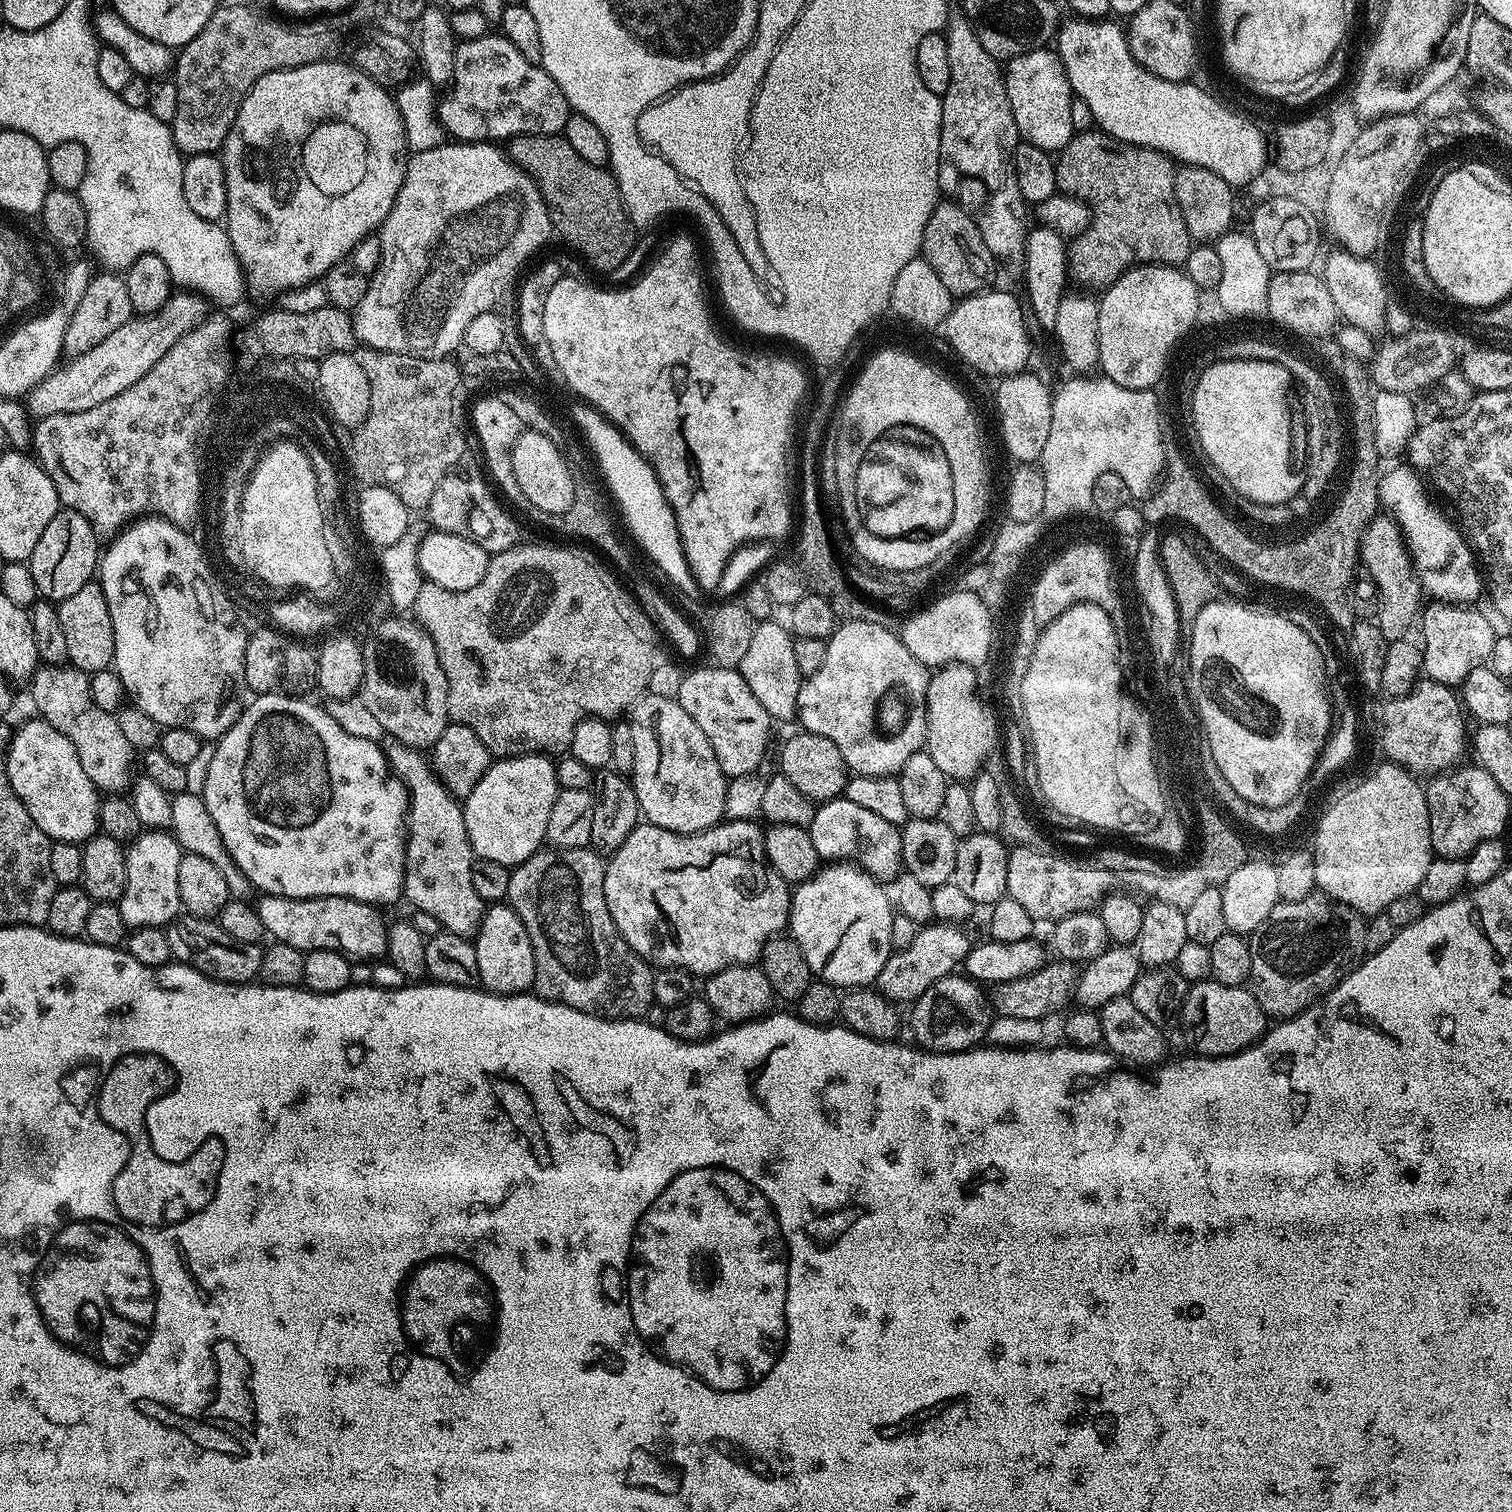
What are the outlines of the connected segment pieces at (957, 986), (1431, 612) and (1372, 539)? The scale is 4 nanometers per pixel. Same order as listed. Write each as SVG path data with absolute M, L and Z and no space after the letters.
M964 974L944 976L934 982L934 986L927 988L911 1005L911 1039L925 1053L967 1052L969 1048L977 1047L987 1037L990 1019L989 1005L985 997L984 1000L980 997L979 990L977 981Z
M1447 602L1433 603L1433 608L1425 607L1422 612L1424 618L1424 640L1422 639L1422 651L1424 654L1423 675L1435 684L1446 684L1449 686L1463 685L1467 678L1476 668L1483 668L1490 658L1490 649L1498 635L1497 629L1492 629L1492 624L1479 612L1476 606L1457 606Z
M1377 514L1372 517L1371 523L1365 528L1363 538L1360 540L1360 562L1376 583L1380 604L1376 621L1379 629L1382 630L1383 637L1389 643L1405 639L1415 616L1417 619L1420 612L1422 586L1408 557L1403 536L1390 516Z

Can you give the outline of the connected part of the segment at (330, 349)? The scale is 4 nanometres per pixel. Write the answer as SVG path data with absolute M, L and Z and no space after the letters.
M325 306L309 312L294 312L287 307L284 308L260 312L264 317L262 325L264 344L274 352L291 353L294 360L310 358L321 361L330 354L352 352L357 347L358 339L356 328L352 325L352 316L340 308Z

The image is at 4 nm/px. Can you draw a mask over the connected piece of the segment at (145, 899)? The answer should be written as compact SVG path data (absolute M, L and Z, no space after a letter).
M144 830L126 848L126 890L119 900L125 929L164 928L181 915L178 862L182 849L168 830Z

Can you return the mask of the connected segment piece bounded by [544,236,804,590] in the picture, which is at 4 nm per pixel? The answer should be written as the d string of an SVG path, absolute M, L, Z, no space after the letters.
M680 236L680 237L678 237L678 238L677 238L677 240L676 240L676 241L674 241L674 242L673 242L673 244L672 244L672 245L670 245L670 246L669 246L669 248L668 248L668 249L666 249L666 250L665 250L665 252L664 252L664 253L662 253L662 254L661 254L661 256L660 256L660 257L658 257L658 258L657 258L657 260L656 260L656 261L654 261L654 262L653 262L653 264L652 264L652 265L650 265L650 264L651 264L651 263L649 263L649 264L648 264L648 265L647 265L647 268L648 268L648 267L649 267L649 268L648 268L648 273L646 273L646 274L645 274L645 276L644 276L644 277L642 277L642 278L641 278L641 280L640 280L640 281L638 281L638 282L637 282L637 284L636 284L636 285L634 285L634 286L633 286L633 288L626 288L626 287L630 287L630 286L624 286L624 287L621 287L621 288L624 288L624 289L622 289L622 290L621 290L621 292L607 292L607 290L606 290L606 289L604 289L604 288L595 288L595 286L594 286L594 285L592 285L592 284L584 284L584 283L585 283L585 281L584 281L584 280L583 280L583 279L567 279L567 278L561 278L561 279L560 279L560 281L558 281L558 282L557 282L557 283L556 283L556 285L555 285L555 286L554 286L554 290L550 290L550 298L546 298L546 314L545 314L545 315L544 315L544 317L545 317L545 318L546 318L546 338L547 338L547 340L552 340L552 349L554 349L554 352L553 352L553 354L554 354L554 362L558 362L558 364L559 364L559 365L560 365L560 369L561 369L561 370L562 370L562 374L563 374L563 376L565 376L565 378L567 378L567 379L568 379L568 380L569 380L569 382L570 382L570 384L569 384L569 386L570 386L570 387L571 387L571 388L572 388L572 390L573 390L573 391L574 391L574 393L575 393L575 394L576 394L576 396L578 396L578 397L579 397L579 398L580 398L580 399L581 399L581 400L583 400L583 401L584 401L584 402L585 402L585 403L587 403L587 404L588 404L588 405L591 405L591 406L592 406L592 407L593 407L593 408L595 408L595 409L596 409L596 410L597 410L597 411L598 411L598 412L600 412L600 413L601 413L601 415L603 415L603 416L604 416L604 417L605 417L605 419L607 419L607 420L608 420L608 421L609 421L609 422L610 422L610 423L612 423L612 424L615 424L615 425L616 425L616 426L617 426L617 428L619 428L619 430L620 430L620 432L621 432L621 434L622 434L622 435L624 435L624 437L625 437L625 439L627 439L627 440L628 440L628 441L629 441L629 443L631 443L631 444L632 444L632 445L633 445L633 447L635 447L635 448L636 448L636 450L637 450L637 452L638 452L638 454L640 454L640 455L641 455L641 456L642 456L642 458L643 458L643 459L644 459L644 460L645 460L645 461L646 461L646 463L648 463L648 464L649 464L649 465L650 465L650 466L651 466L651 467L652 467L652 468L653 468L653 472L654 472L654 474L655 474L655 475L656 475L656 476L657 476L657 480L658 480L658 482L659 482L659 483L660 483L660 486L661 486L661 489L662 489L662 491L664 491L664 494L665 494L665 498L666 498L666 499L667 499L667 500L668 500L668 502L669 502L669 505L670 505L670 506L671 506L671 507L672 507L672 510L673 510L673 513L674 513L674 514L675 514L675 515L676 515L676 529L677 529L677 530L678 530L678 531L679 531L679 532L680 532L680 545L682 545L682 547L684 547L684 556L685 556L685 558L687 558L687 560L688 560L688 568L689 568L689 569L690 569L690 570L691 570L691 572L692 572L692 579L693 579L693 581L694 581L694 584L695 584L695 587L696 587L696 588L697 588L697 589L699 589L699 588L713 588L713 590L716 590L716 589L719 589L719 586L720 586L720 579L721 579L721 578L722 578L722 574L723 574L723 570L725 570L725 568L726 568L726 564L727 564L727 562L728 562L728 560L729 560L729 559L730 559L730 558L731 558L731 556L732 556L732 555L734 555L734 554L735 554L735 552L736 552L736 551L738 551L738 550L739 550L739 549L740 549L740 548L741 548L741 547L743 547L743 546L744 546L744 545L749 545L749 544L758 544L758 543L761 543L761 542L779 542L779 541L778 541L778 540L780 540L780 539L782 539L782 538L783 538L783 536L784 536L784 535L786 535L786 534L787 534L787 532L788 532L788 527L790 527L790 526L791 526L791 524L792 524L792 527L793 527L793 524L794 524L794 514L793 514L793 518L792 518L792 504L791 504L791 502L790 502L790 501L788 501L788 443L790 443L790 442L791 442L791 440L792 440L792 419L794 419L794 418L795 418L795 416L796 416L796 407L798 407L798 406L799 406L799 404L800 404L800 399L802 399L802 398L803 398L803 396L804 396L804 372L803 372L803 370L802 370L802 369L800 369L800 368L799 368L799 366L798 366L798 365L796 365L796 364L795 364L795 362L794 362L794 361L792 361L792 360L783 360L783 358L782 358L782 357L780 357L780 356L755 356L755 354L754 354L754 353L752 353L752 352L743 352L743 350L742 350L742 349L740 349L740 348L735 348L735 346L734 346L734 345L732 345L732 344L727 344L727 342L726 342L726 341L724 341L724 340L723 340L723 338L722 338L722 337L720 337L720 336L719 336L719 334L718 334L718 333L716 333L716 328L715 328L715 326L714 326L714 325L712 325L712 316L711 316L711 314L710 314L710 313L708 313L708 304L707 304L707 302L706 302L706 301L704 301L704 284L703 284L703 282L702 282L702 281L700 281L700 260L699 260L699 258L698 258L698 257L696 257L696 244L695 244L695 242L694 242L694 241L692 241L692 240L687 240L687 238L686 238L686 237L684 237L684 236Z

